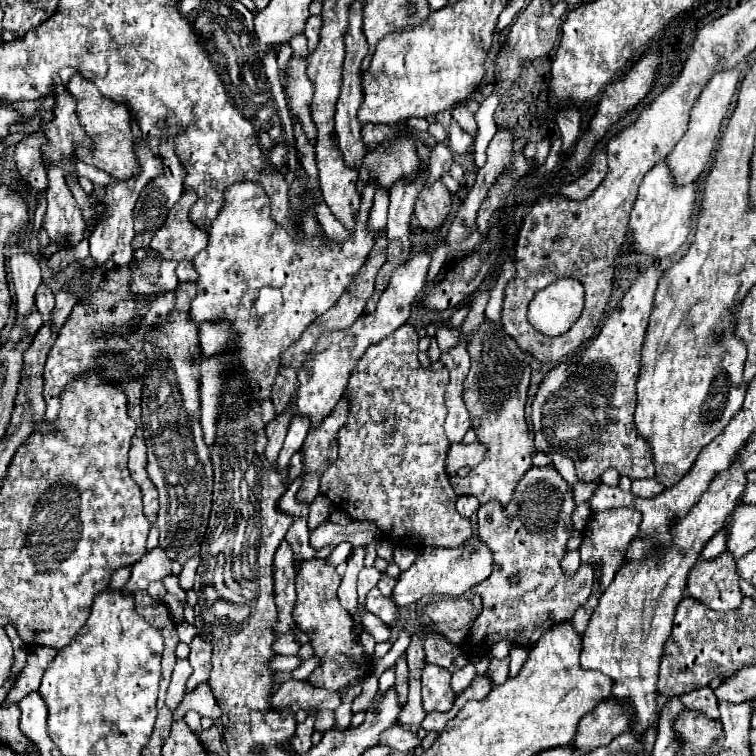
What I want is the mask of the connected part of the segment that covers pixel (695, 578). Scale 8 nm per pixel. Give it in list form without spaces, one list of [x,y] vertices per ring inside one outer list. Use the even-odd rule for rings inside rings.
[[[724,551],[718,559],[698,559],[688,575],[688,595],[714,611],[734,611],[744,595],[738,589],[736,559]]]

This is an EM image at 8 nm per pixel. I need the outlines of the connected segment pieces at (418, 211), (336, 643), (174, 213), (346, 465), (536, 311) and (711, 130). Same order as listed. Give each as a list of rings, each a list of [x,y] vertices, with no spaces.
[[[436,181],[434,185],[422,189],[414,207],[414,217],[422,229],[434,231],[442,227],[444,221],[448,219],[450,207],[452,207],[450,191],[442,185],[442,181]]]
[[[310,559],[300,563],[296,575],[296,605],[294,605],[294,623],[300,631],[308,633],[314,655],[320,659],[320,665],[308,675],[308,683],[314,687],[324,687],[328,691],[344,691],[358,679],[368,677],[374,671],[374,663],[364,653],[364,645],[354,627],[352,615],[340,605],[336,591],[340,577],[326,559]]]
[[[184,191],[180,201],[170,209],[166,223],[156,231],[150,247],[164,259],[194,259],[208,243],[208,231],[196,227],[188,219],[188,211],[194,205],[194,191]]]
[[[404,323],[402,327],[398,327],[398,331],[394,331],[394,335],[390,335],[382,343],[376,343],[370,349],[366,349],[362,359],[356,363],[354,371],[350,373],[350,381],[346,385],[346,397],[350,399],[350,405],[356,405],[356,411],[348,415],[344,427],[338,431],[338,459],[334,461],[332,467],[328,467],[322,473],[320,493],[326,495],[338,509],[348,513],[350,519],[372,521],[378,527],[378,531],[382,533],[382,537],[388,539],[388,541],[408,543],[408,545],[414,545],[414,547],[422,547],[422,545],[424,547],[460,547],[462,543],[466,543],[470,539],[472,525],[470,525],[470,519],[460,517],[456,507],[454,507],[458,495],[454,493],[454,489],[450,485],[446,465],[444,465],[444,459],[446,459],[446,453],[448,453],[448,447],[450,447],[450,441],[444,433],[444,419],[446,419],[446,413],[448,413],[446,405],[444,405],[444,389],[448,385],[448,371],[446,369],[432,371],[432,369],[424,369],[420,365],[420,361],[418,361],[418,339],[420,337],[418,337],[416,329],[408,323]]]
[[[564,277],[534,295],[528,307],[528,321],[538,333],[558,337],[578,321],[582,307],[584,287],[576,279]]]
[[[730,69],[730,71],[720,71],[712,77],[712,81],[704,87],[702,95],[698,97],[698,103],[694,105],[692,109],[692,115],[690,115],[690,123],[688,123],[688,131],[684,133],[684,137],[680,139],[680,143],[674,147],[674,151],[668,155],[668,167],[670,167],[670,175],[672,175],[672,181],[674,185],[688,185],[688,183],[694,183],[700,173],[704,171],[710,155],[712,155],[712,149],[714,145],[718,143],[718,137],[720,137],[720,125],[722,125],[722,119],[726,117],[728,109],[730,109],[730,103],[732,103],[732,97],[736,93],[736,83],[738,83],[738,77],[740,73],[736,69]]]

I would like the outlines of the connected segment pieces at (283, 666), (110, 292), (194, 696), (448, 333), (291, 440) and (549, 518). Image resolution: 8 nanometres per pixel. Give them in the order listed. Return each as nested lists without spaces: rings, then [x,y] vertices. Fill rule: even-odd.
[[[272,657],[270,669],[272,671],[294,671],[294,667],[298,667],[298,663],[300,663],[298,657]]]
[[[120,265],[114,267],[110,271],[104,273],[104,279],[98,283],[98,289],[88,295],[88,299],[84,303],[76,303],[70,319],[64,323],[48,359],[44,365],[44,401],[46,401],[46,419],[54,421],[60,409],[60,393],[62,389],[72,381],[78,379],[80,375],[84,375],[86,371],[94,371],[98,369],[98,373],[102,373],[104,377],[112,377],[112,379],[126,379],[126,381],[116,381],[122,387],[126,387],[126,397],[128,397],[128,411],[132,413],[132,417],[138,421],[140,425],[140,395],[142,395],[142,377],[132,377],[128,379],[128,371],[130,371],[130,359],[132,351],[142,351],[142,337],[146,337],[150,333],[152,327],[156,327],[158,323],[166,321],[166,317],[170,315],[170,311],[174,309],[174,293],[162,293],[158,297],[154,297],[150,303],[130,295],[130,281],[132,281],[132,271],[128,265]],[[146,311],[144,315],[144,323],[140,325],[138,331],[130,331],[130,323],[132,319],[140,313]],[[96,327],[102,327],[104,331],[108,331],[108,327],[114,327],[116,335],[108,335],[108,339],[94,339],[92,331]]]
[[[202,683],[198,687],[198,691],[186,693],[186,697],[182,699],[182,703],[174,709],[174,721],[184,719],[186,711],[190,711],[190,709],[200,711],[202,717],[210,717],[210,719],[218,719],[222,715],[222,711],[220,711],[220,707],[218,707],[218,703],[216,703],[216,699],[214,699],[208,683]]]
[[[438,325],[438,347],[442,351],[448,351],[454,347],[454,341],[458,341],[458,329],[448,329],[446,325]]]
[[[294,415],[292,423],[290,423],[290,429],[288,429],[288,435],[286,435],[286,441],[284,441],[284,447],[282,447],[280,457],[278,457],[278,471],[284,471],[290,463],[290,457],[298,449],[302,449],[304,439],[308,435],[308,429],[310,429],[310,421],[306,417]]]
[[[530,467],[506,509],[494,501],[480,505],[478,537],[490,547],[494,569],[486,581],[474,585],[484,601],[484,609],[474,621],[464,647],[468,655],[476,651],[488,655],[492,645],[502,639],[530,647],[546,629],[570,619],[588,601],[594,583],[590,565],[582,565],[576,577],[566,577],[560,569],[560,561],[566,555],[566,541],[572,533],[570,517],[574,507],[572,489],[554,467]],[[510,577],[518,577],[518,583],[510,583]]]

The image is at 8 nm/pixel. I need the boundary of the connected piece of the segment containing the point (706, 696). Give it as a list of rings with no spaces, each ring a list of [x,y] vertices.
[[[702,687],[692,693],[684,693],[684,695],[680,695],[680,701],[688,709],[698,709],[700,713],[708,715],[710,719],[718,721],[718,701],[716,701],[714,691],[710,687]]]

